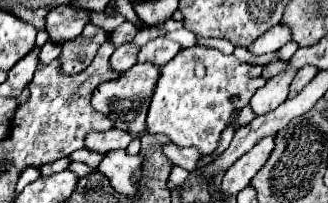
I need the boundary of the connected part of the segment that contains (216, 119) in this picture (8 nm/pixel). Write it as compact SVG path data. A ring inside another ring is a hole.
M206 47L182 49L170 63L166 63L162 67L162 75L156 83L156 91L154 91L148 119L146 119L148 131L150 133L164 133L178 147L196 147L198 151L202 151L202 155L212 155L220 143L220 133L230 125L234 111L238 113L240 109L244 109L250 103L252 95L260 87L264 87L266 81L262 77L262 69L264 69L262 65L240 61L234 55L228 57L216 49L206 49ZM196 61L202 61L206 65L206 75L202 79L198 79L194 75L194 63Z

